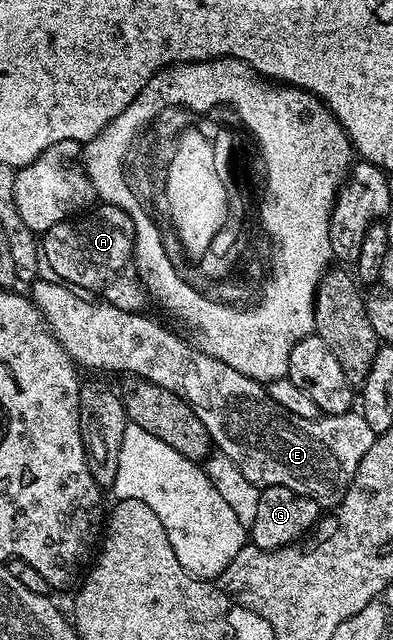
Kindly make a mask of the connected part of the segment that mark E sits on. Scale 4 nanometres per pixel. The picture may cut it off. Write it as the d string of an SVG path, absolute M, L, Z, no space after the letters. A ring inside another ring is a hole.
M37 278L31 284L33 287L30 298L42 313L49 331L56 334L56 340L64 346L73 363L81 368L102 367L106 371L133 371L141 380L156 383L182 397L194 409L194 413L198 413L198 421L206 425L206 433L210 433L215 450L230 457L230 461L238 465L242 477L246 477L246 481L257 487L285 487L299 495L307 495L321 509L335 508L336 504L343 501L344 492L350 481L354 481L354 473L362 457L366 457L366 449L374 445L377 437L370 425L366 425L363 414L351 410L344 415L324 415L315 419L294 417L268 396L265 384L238 373L238 369L226 365L213 355L207 355L199 346L192 344L191 347L174 332L167 331L152 319L147 319L147 314L123 311L109 303L93 301L79 290L55 278L47 278Z

